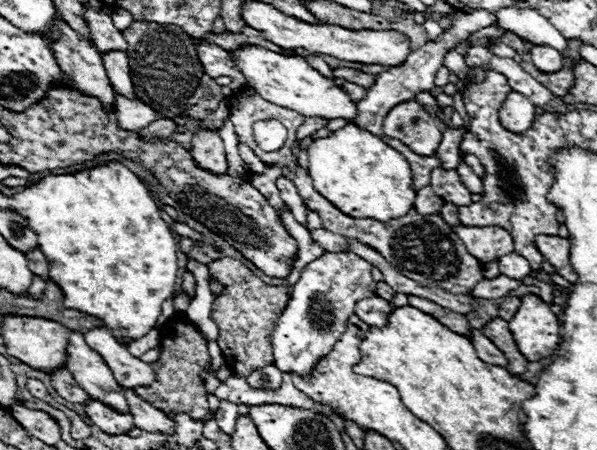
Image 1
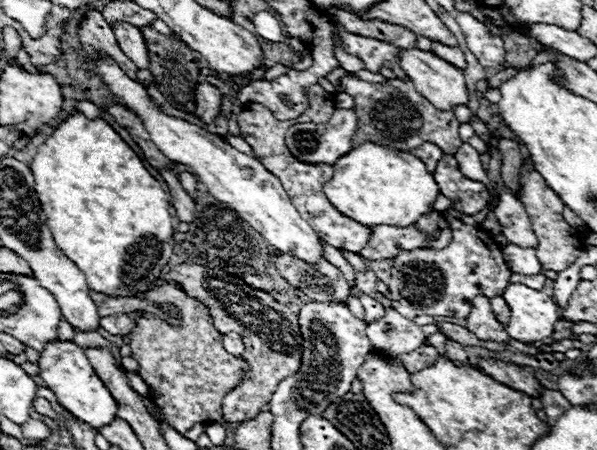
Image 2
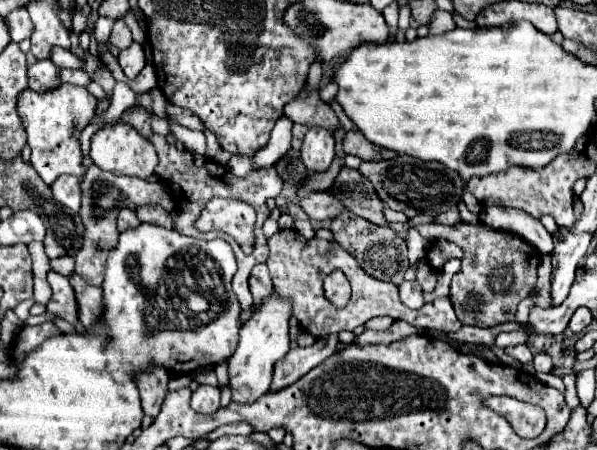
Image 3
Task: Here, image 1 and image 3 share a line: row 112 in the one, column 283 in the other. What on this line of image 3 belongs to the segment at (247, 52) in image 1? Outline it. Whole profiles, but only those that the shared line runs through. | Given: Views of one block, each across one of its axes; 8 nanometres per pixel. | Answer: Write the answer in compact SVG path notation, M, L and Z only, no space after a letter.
M264 298L262 306L252 314L252 318L240 328L240 342L236 352L228 358L228 374L230 374L230 390L232 402L252 404L260 396L268 392L272 382L274 364L284 358L290 350L288 338L288 318L292 316L292 306L284 298Z

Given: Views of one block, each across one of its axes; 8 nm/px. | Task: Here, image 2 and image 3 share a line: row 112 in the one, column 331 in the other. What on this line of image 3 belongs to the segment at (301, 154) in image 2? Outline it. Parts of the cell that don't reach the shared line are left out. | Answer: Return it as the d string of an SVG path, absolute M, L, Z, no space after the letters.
M330 334L322 340L316 340L308 348L290 350L282 360L274 364L274 380L270 390L282 390L294 384L298 378L308 374L314 366L324 362L328 356L332 356L336 352L338 342L340 342L338 334Z

